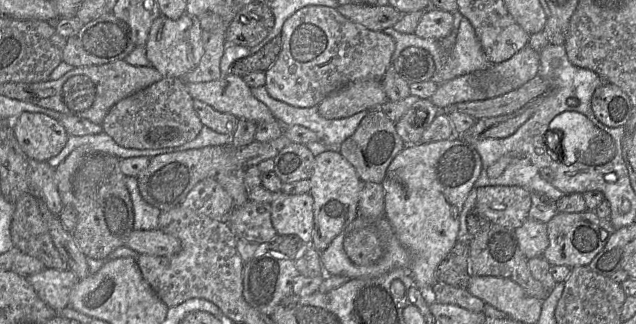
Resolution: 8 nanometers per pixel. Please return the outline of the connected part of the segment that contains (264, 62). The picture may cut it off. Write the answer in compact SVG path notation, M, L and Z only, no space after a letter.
M277 35L255 54L235 61L229 73L244 77L252 72L266 72L276 61L282 49L282 36Z

